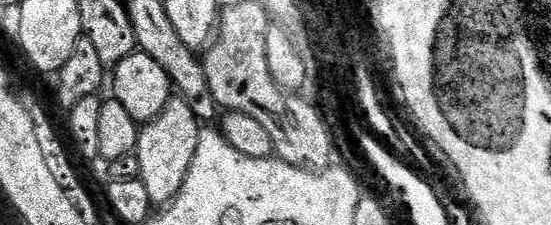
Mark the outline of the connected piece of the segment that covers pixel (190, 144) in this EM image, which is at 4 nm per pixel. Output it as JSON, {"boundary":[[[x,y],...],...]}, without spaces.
{"boundary":[[[179,96],[170,99],[159,116],[141,129],[134,159],[140,165],[138,177],[142,184],[146,184],[146,192],[153,207],[163,208],[170,205],[182,192],[182,184],[190,172],[194,152],[198,148],[201,129],[202,123],[194,108],[190,108],[188,101]]]}

